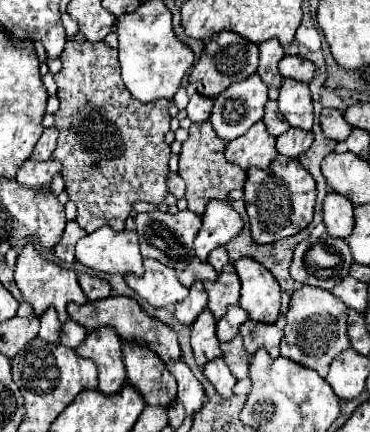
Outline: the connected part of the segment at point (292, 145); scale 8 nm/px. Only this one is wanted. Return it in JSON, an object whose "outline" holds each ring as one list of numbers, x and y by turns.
{"outline":[[289,129,277,137,277,151,289,159,297,159,313,143,313,133,301,129]]}

